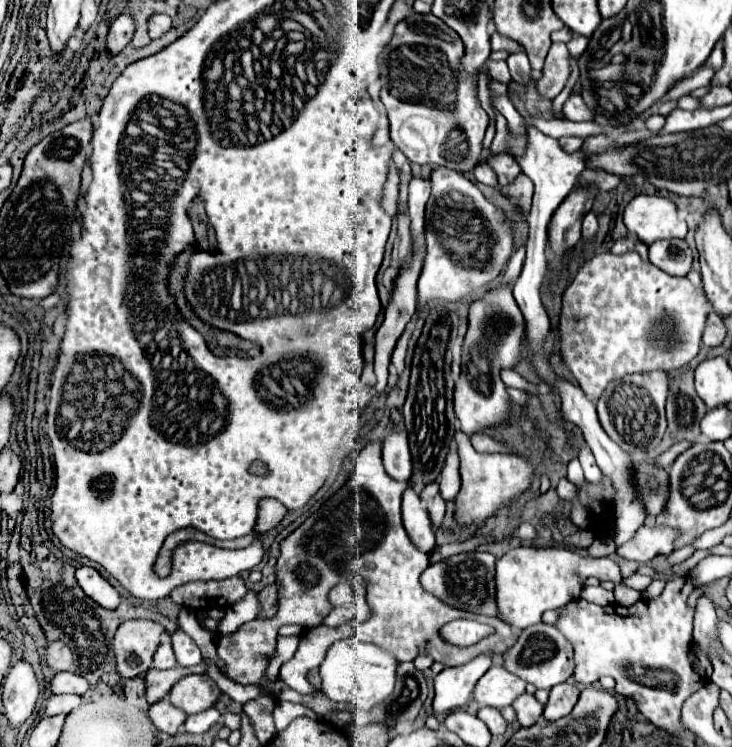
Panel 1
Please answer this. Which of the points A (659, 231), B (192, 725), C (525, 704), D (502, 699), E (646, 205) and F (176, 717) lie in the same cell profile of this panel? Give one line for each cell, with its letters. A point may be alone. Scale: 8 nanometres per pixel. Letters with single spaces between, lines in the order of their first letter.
A E
B
C
D
F

